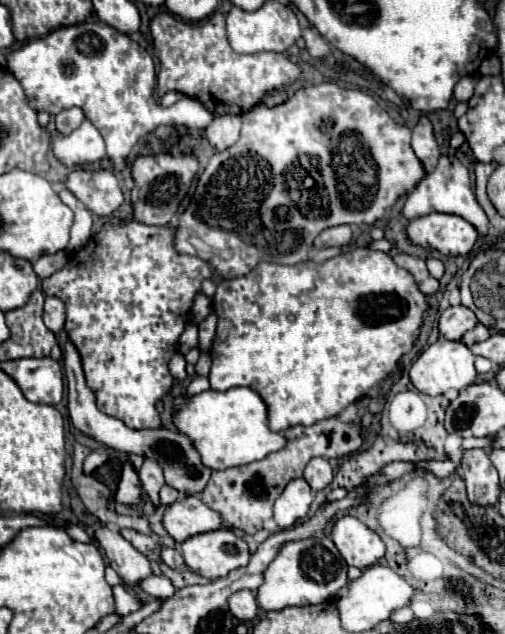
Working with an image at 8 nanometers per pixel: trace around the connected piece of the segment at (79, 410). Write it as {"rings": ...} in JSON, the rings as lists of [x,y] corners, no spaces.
{"rings":[[[70,341],[64,347],[64,371],[66,371],[66,379],[68,379],[68,411],[70,411],[70,417],[72,417],[72,423],[74,423],[76,429],[80,429],[84,435],[96,439],[98,443],[102,443],[110,449],[124,451],[124,453],[134,453],[134,455],[140,455],[144,459],[156,461],[164,471],[166,485],[176,489],[182,497],[192,497],[192,495],[198,495],[198,493],[204,491],[206,483],[210,481],[212,469],[202,465],[198,451],[192,447],[192,443],[186,435],[182,435],[174,429],[168,429],[164,425],[158,427],[158,429],[142,429],[142,431],[130,429],[120,419],[102,413],[96,407],[94,393],[86,385],[80,353],[74,347],[74,343],[70,343]]]}

